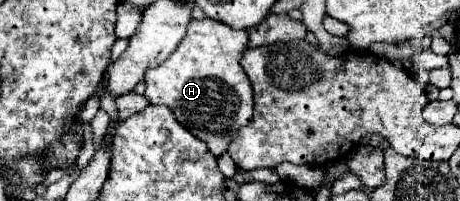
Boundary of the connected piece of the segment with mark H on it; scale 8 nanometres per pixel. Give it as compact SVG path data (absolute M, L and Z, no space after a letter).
M191 20L175 52L145 74L145 96L149 102L169 106L175 118L189 128L191 134L207 142L215 156L227 152L237 130L247 126L253 118L253 90L239 62L247 50L247 38L249 34L245 30L235 30L217 20Z

